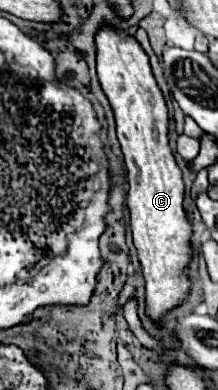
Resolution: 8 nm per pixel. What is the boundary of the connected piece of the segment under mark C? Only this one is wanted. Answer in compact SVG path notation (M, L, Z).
M105 25L95 37L97 75L113 107L117 137L129 171L127 207L131 213L131 235L145 279L145 315L159 327L171 309L177 309L191 291L189 263L193 259L193 225L187 219L183 199L185 185L181 169L169 147L169 113L161 89L149 67L149 57L135 37L117 33Z

